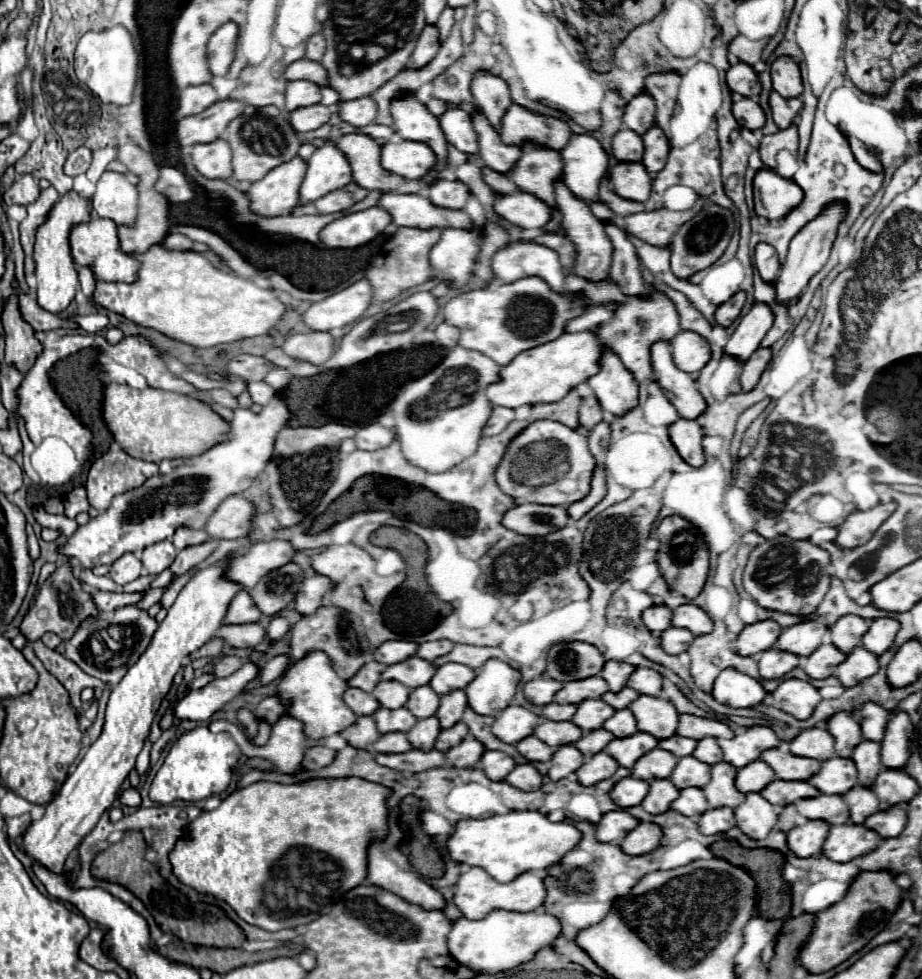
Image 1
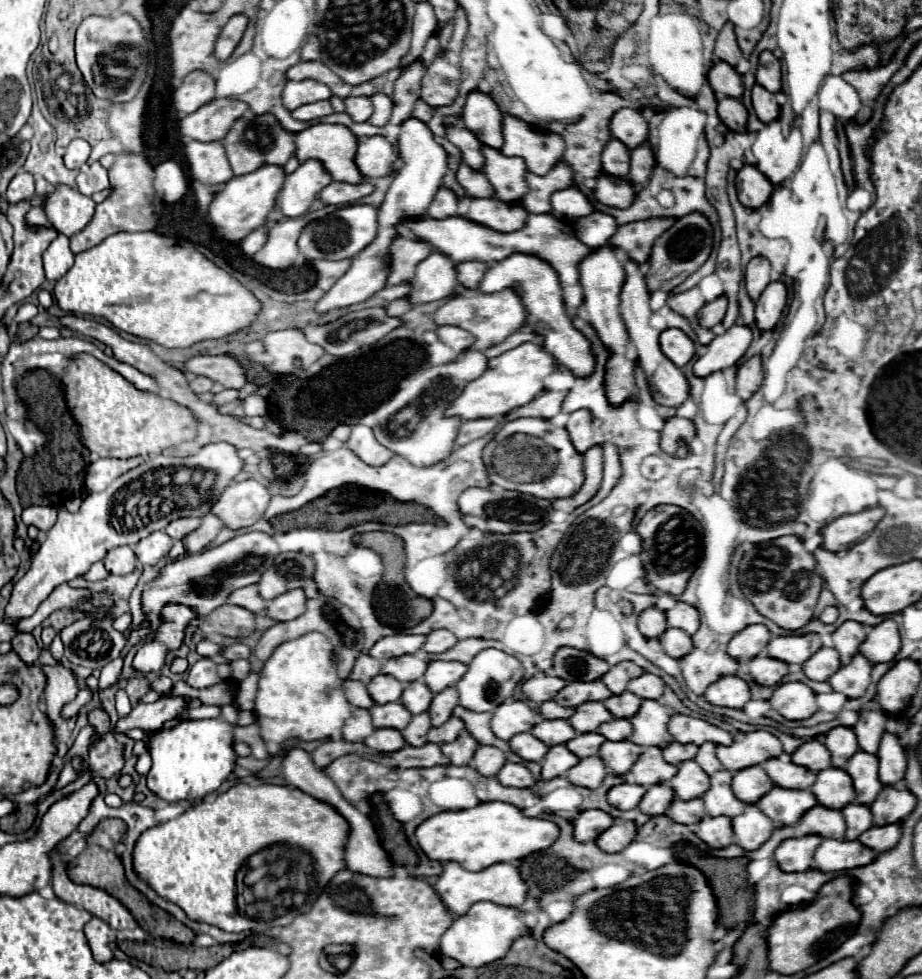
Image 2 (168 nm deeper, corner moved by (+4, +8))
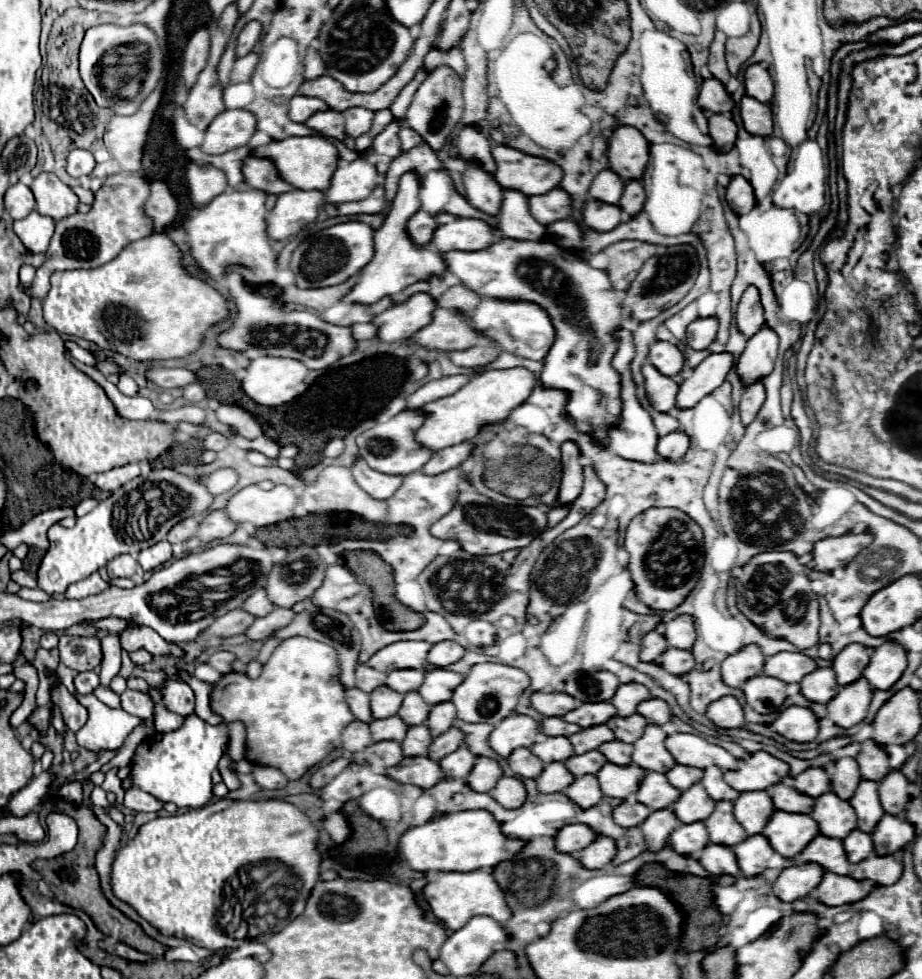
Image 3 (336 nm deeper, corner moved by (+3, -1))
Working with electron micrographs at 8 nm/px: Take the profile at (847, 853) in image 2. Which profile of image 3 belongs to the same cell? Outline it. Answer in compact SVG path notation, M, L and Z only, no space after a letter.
M823 874L823 880L811 892L811 898L825 906L843 906L863 900L871 890L871 882L855 882L851 876L839 878L839 874Z

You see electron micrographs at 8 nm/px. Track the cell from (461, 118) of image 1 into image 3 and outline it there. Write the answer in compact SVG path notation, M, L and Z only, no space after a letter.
M467 166L465 170L465 192L467 192L467 200L479 208L485 214L499 214L501 204L503 204L503 190L499 190L499 186L495 186L493 176L483 174L483 170L479 170L479 166Z

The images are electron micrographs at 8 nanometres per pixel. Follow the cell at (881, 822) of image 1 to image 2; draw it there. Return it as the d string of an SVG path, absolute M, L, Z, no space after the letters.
M888 823L888 825L882 825L882 827L870 827L868 831L864 831L860 837L858 837L866 847L874 849L876 853L882 853L886 849L892 849L898 839L900 839L900 825L898 823Z

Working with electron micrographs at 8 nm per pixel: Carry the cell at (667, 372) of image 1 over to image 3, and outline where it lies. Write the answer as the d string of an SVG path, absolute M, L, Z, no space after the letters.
M651 364L643 366L645 376L645 394L651 402L651 406L657 412L669 412L675 408L675 394L679 390L679 384L675 384L671 378L663 378Z

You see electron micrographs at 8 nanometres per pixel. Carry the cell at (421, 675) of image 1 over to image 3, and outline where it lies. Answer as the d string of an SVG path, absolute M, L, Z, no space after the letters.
M393 670L387 674L387 686L399 694L407 694L413 690L419 690L423 684L425 670Z

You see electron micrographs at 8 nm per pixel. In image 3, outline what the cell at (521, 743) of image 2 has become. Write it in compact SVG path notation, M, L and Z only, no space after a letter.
M519 748L515 750L509 758L509 768L521 776L521 778L531 778L537 780L539 774L543 772L543 762L539 762L539 758L535 758L535 754L531 754L529 748Z

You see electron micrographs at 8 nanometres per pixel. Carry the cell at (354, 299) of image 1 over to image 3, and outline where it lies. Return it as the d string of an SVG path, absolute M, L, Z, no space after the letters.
M409 172L401 178L399 192L393 200L393 206L391 206L383 226L375 232L375 256L373 256L373 260L359 272L357 286L343 300L357 302L357 304L373 304L373 302L379 302L383 296L397 294L415 282L445 274L447 264L437 250L431 250L431 244L427 244L423 250L415 250L415 246L411 246L411 242L407 242L407 238L403 238L403 226L419 210L419 206L421 206L419 182L417 182L417 176L413 172Z

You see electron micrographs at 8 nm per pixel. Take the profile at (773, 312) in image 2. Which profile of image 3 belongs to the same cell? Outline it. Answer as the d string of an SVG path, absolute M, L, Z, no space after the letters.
M763 326L753 338L747 340L747 348L743 350L743 354L735 364L735 372L745 386L761 382L765 376L773 372L777 346L779 338L767 326Z

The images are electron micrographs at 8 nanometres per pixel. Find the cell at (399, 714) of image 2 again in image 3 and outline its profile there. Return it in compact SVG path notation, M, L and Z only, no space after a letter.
M391 716L391 718L385 718L385 720L373 720L369 726L371 726L373 742L381 742L381 740L403 742L407 728L409 728L399 716Z

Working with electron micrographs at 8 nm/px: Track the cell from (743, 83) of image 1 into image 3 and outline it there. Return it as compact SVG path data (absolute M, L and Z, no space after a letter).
M709 78L701 84L697 104L701 106L701 110L711 110L715 114L725 114L733 108L731 96L725 92L725 86L717 78Z

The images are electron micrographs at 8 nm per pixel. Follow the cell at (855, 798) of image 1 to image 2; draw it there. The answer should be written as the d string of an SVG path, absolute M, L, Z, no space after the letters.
M856 801L848 803L842 807L842 815L846 819L846 837L856 839L860 833L870 829L872 823L872 813L868 805L858 805Z

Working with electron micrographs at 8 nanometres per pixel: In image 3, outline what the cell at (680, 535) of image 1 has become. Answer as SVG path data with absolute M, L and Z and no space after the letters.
M649 508L635 516L625 532L623 548L629 552L629 574L635 584L635 594L641 598L645 606L651 610L673 610L677 608L687 594L695 588L701 568L703 568L703 532L701 526L691 520L683 510L679 508Z

